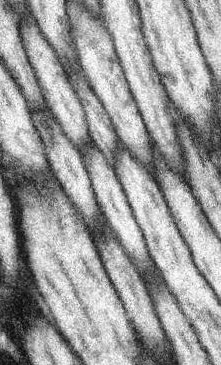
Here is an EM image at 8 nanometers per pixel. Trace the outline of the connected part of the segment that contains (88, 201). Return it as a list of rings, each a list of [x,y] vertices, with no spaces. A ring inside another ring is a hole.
[[[42,108],[38,115],[32,113],[32,116],[36,117],[36,119],[34,119],[35,129],[45,148],[49,169],[53,177],[61,186],[61,189],[66,193],[73,207],[78,209],[80,216],[89,226],[92,235],[94,235],[100,228],[106,226],[106,223],[104,223],[104,219],[99,211],[99,206],[97,205],[93,193],[93,186],[91,185],[80,149],[74,146],[73,142],[64,134],[61,126],[57,123],[57,120],[53,117],[53,114],[48,108]]]

